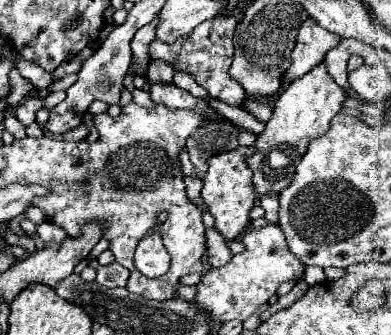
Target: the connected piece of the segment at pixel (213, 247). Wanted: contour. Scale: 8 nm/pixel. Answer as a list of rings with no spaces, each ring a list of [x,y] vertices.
[[[208,229],[206,231],[206,247],[208,253],[208,263],[215,268],[224,266],[224,263],[228,263],[228,259],[232,257],[230,249],[224,237],[220,237],[216,233],[216,229]]]

